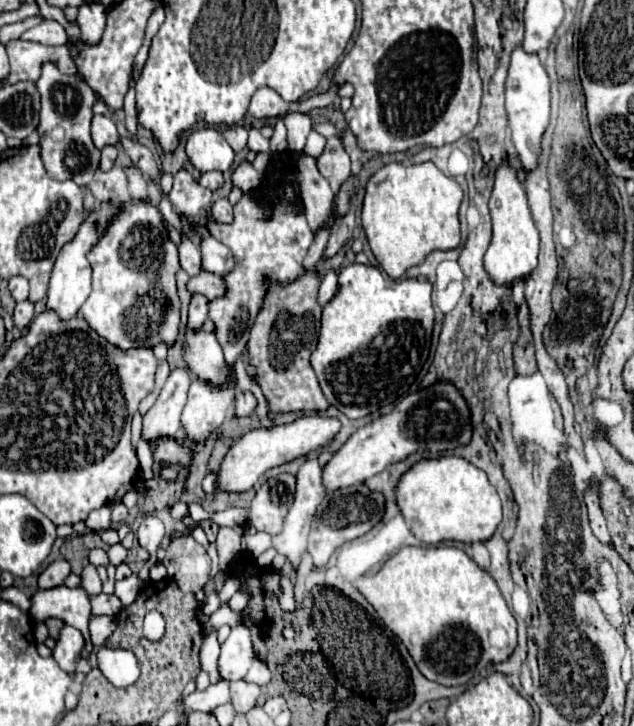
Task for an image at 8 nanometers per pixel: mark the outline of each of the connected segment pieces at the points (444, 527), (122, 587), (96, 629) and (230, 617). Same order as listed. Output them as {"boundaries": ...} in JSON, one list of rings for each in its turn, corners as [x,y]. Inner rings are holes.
{"boundaries":[[[[460,456],[418,460],[400,476],[394,494],[408,528],[426,544],[438,544],[442,540],[482,542],[494,534],[502,520],[496,488],[488,482],[480,468]]],[[[133,574],[130,577],[115,582],[114,593],[119,597],[123,607],[134,602],[139,591],[139,579]]],[[[90,616],[90,638],[94,646],[102,646],[104,640],[114,632],[116,624],[112,616]]],[[[228,606],[218,608],[218,610],[208,618],[208,622],[202,624],[202,626],[204,626],[204,634],[210,634],[212,630],[218,630],[218,628],[224,626],[224,624],[228,624],[228,626],[238,626],[238,624],[240,624],[240,614],[234,614]]]]}

